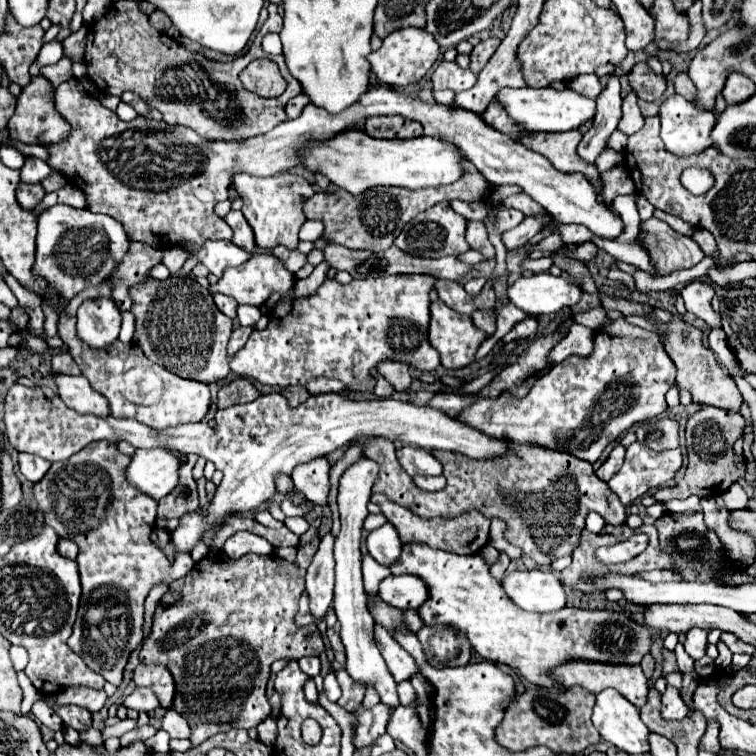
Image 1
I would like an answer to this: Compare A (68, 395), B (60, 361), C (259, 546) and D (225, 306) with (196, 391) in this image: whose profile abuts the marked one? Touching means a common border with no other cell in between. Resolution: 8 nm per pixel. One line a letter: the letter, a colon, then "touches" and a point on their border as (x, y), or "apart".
A: touches (99, 390)
B: touches (75, 362)
C: apart
D: apart

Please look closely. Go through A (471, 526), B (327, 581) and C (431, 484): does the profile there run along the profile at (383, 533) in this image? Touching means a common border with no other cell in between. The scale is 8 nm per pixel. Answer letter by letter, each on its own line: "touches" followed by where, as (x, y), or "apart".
A: touches (396, 531)
B: apart
C: apart

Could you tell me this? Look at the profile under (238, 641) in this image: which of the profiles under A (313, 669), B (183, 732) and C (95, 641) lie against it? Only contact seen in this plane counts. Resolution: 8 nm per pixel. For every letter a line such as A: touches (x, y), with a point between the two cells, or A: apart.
A: touches (307, 655)
B: touches (185, 720)
C: touches (184, 576)

